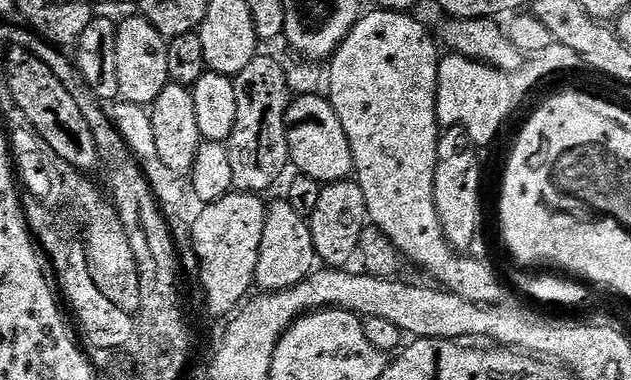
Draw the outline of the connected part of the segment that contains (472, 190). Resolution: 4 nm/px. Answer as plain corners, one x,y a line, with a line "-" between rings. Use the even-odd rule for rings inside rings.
448,127
441,132
434,175
434,203
438,207
444,237
457,251
468,251
464,249
475,243
480,233
480,220
484,217
484,205
480,202
484,165
480,162
480,153
463,127

